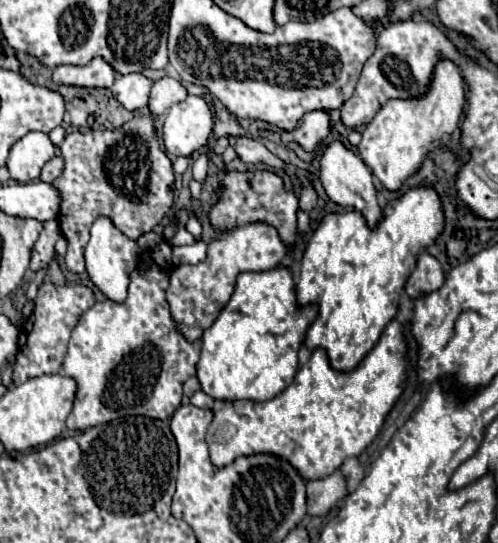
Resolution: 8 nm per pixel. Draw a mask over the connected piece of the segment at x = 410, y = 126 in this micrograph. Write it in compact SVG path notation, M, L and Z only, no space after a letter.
M438 61L434 69L432 89L422 99L412 101L388 101L384 109L362 131L358 153L370 167L380 185L388 191L398 191L404 181L416 175L424 159L442 145L444 135L452 135L458 127L464 109L464 79L450 61Z

